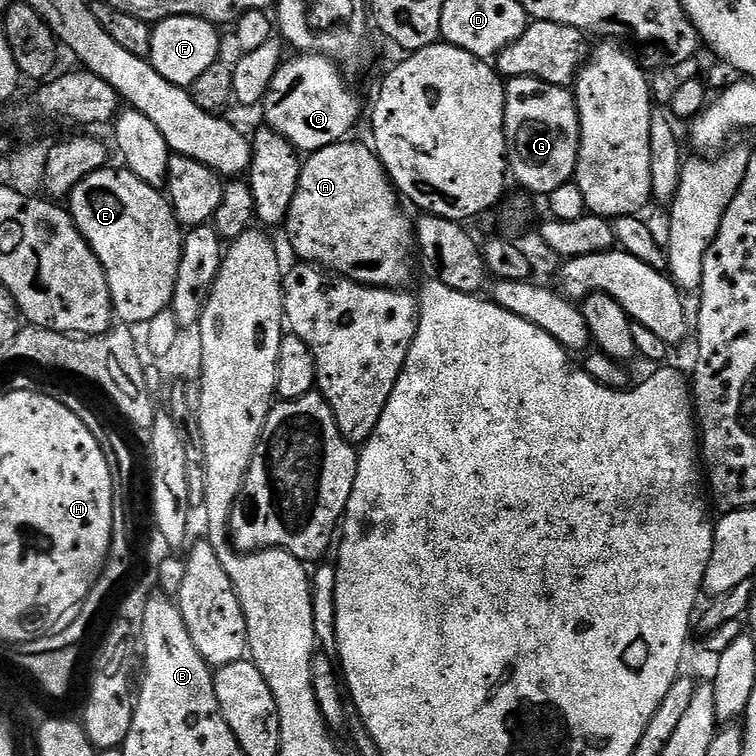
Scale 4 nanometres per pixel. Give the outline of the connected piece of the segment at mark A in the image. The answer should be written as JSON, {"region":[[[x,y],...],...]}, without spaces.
{"region":[[[348,143],[331,144],[322,150],[311,153],[303,161],[298,178],[298,194],[294,194],[294,202],[290,202],[290,210],[286,221],[288,240],[292,243],[293,250],[296,251],[295,259],[305,264],[315,264],[337,276],[344,276],[346,279],[359,284],[369,284],[372,288],[407,289],[409,287],[408,283],[412,280],[412,255],[415,257],[418,252],[413,221],[411,219],[408,221],[407,214],[400,209],[402,200],[397,193],[396,185],[388,177],[388,171],[384,168],[384,163],[376,157],[375,151],[367,143],[365,143],[366,145]]]}

